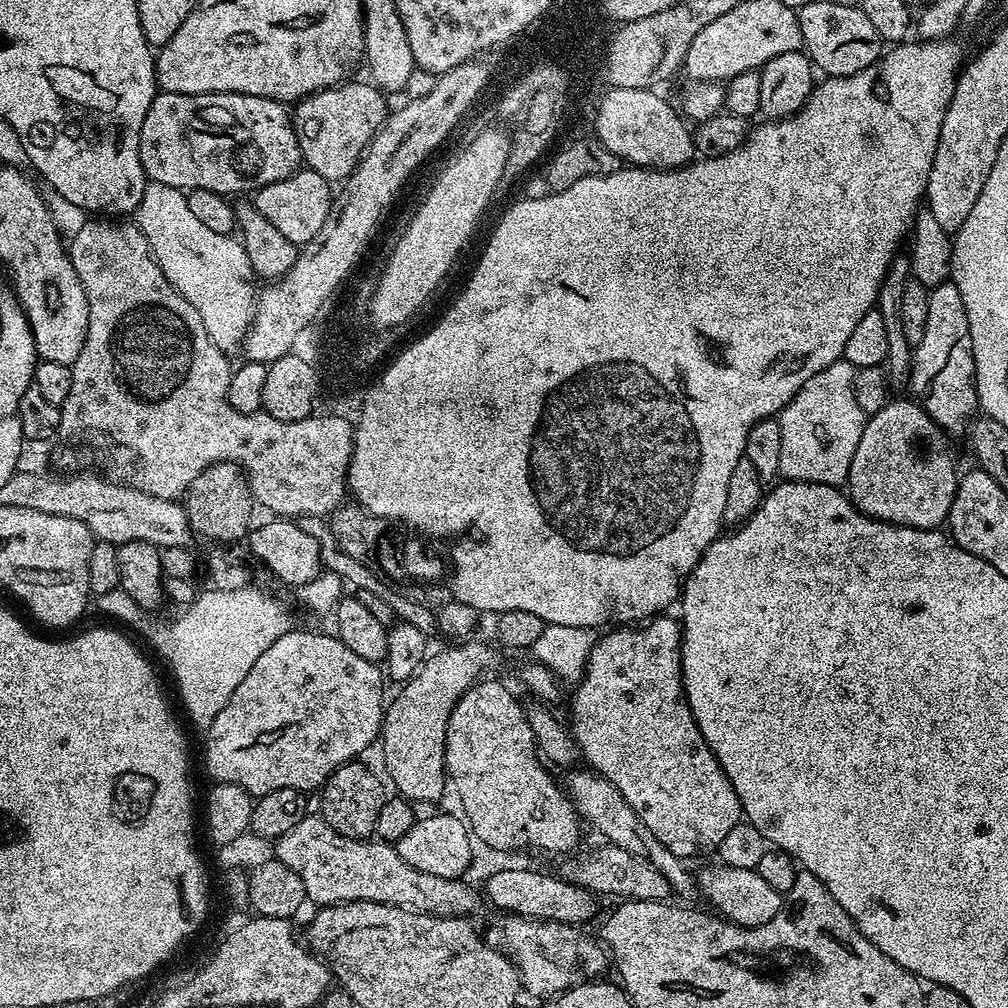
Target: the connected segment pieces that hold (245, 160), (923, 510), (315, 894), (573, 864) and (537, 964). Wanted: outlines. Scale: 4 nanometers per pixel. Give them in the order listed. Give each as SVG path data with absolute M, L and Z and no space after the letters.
M157 91L142 122L140 161L144 175L153 184L181 190L201 188L225 198L232 198L235 192L254 194L262 186L270 186L270 182L282 182L282 178L290 178L302 167L292 118L289 109L284 108L287 107L279 100L237 92L174 94Z
M889 399L882 410L871 413L864 421L862 438L854 450L854 462L850 462L850 474L846 481L846 495L862 514L887 524L899 524L902 528L939 529L947 521L948 511L956 493L956 456L951 452L949 433L936 425L915 399Z
M319 814L301 815L300 821L286 834L274 841L275 859L280 860L298 878L302 878L305 897L313 905L349 904L355 900L393 904L411 912L425 912L431 916L471 917L472 911L482 904L479 891L467 888L463 879L438 878L426 870L414 870L410 862L402 862L395 847L375 838L355 840L338 834Z
M607 842L601 843L601 848L592 848L589 852L580 852L581 850L573 851L571 854L565 855L564 860L558 869L560 879L570 882L574 886L584 888L593 894L601 892L604 896L620 896L621 901L625 900L658 900L662 902L662 894L670 894L672 887L670 882L658 870L654 870L654 866L650 866L642 858L634 858L634 854L629 854L627 850L622 850L618 846Z
M500 914L495 918L497 920L486 931L488 945L500 949L516 965L525 993L539 998L558 996L576 984L597 979L601 975L600 971L609 967L609 953L579 927L553 920L530 920L527 916L511 914Z

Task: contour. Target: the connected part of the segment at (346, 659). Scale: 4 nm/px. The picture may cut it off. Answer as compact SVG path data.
M299 630L282 634L282 638L278 638L270 646L270 650L266 650L266 654L262 654L262 658L258 658L258 662L254 662L254 666L250 666L250 674L246 674L246 678L242 678L242 682L238 682L238 690L234 690L234 694L230 694L230 700L226 702L226 706L222 706L222 710L218 710L218 718L214 718L212 725L206 729L208 741L204 744L204 764L208 767L209 774L213 776L211 779L221 784L242 786L254 798L283 788L292 788L301 794L307 794L311 788L319 789L336 768L363 757L360 755L372 743L377 743L384 723L386 707L384 682L386 683L386 676L380 664L366 662L366 658L354 654L354 650L349 650L335 634L328 633L327 636L324 632L299 632Z

